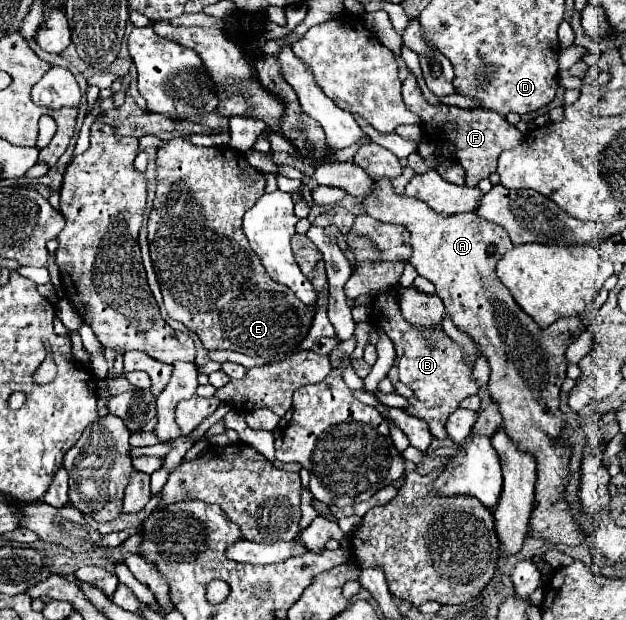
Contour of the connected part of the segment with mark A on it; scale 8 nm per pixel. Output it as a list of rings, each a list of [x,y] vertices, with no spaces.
[[[376,143],[364,145],[356,153],[354,163],[358,167],[362,167],[372,179],[380,179],[380,181],[374,181],[376,183],[374,193],[362,201],[366,211],[374,219],[382,219],[384,223],[404,225],[410,231],[410,235],[412,235],[412,239],[410,239],[410,243],[412,243],[410,265],[418,271],[420,277],[426,277],[428,281],[434,283],[436,295],[442,299],[442,303],[446,307],[446,315],[452,319],[456,329],[464,331],[472,341],[478,343],[482,355],[486,357],[486,361],[490,365],[488,391],[490,391],[494,403],[498,403],[498,411],[502,411],[504,431],[516,443],[518,451],[530,453],[536,459],[536,475],[538,475],[536,503],[538,505],[534,507],[532,517],[530,517],[532,537],[542,539],[542,541],[550,541],[550,543],[562,543],[562,545],[584,543],[588,533],[580,531],[580,525],[574,521],[574,515],[570,513],[570,507],[566,503],[566,483],[568,483],[568,465],[570,465],[572,449],[568,447],[568,441],[562,437],[566,419],[564,419],[564,413],[560,411],[560,387],[566,379],[566,367],[568,367],[566,349],[574,341],[574,335],[580,335],[584,331],[580,317],[564,317],[564,319],[552,323],[550,327],[540,329],[516,305],[510,291],[496,279],[496,263],[512,247],[508,233],[500,225],[494,225],[494,223],[478,217],[476,213],[460,213],[460,215],[452,215],[452,217],[436,215],[426,203],[420,203],[418,199],[412,199],[406,195],[396,195],[388,179],[402,175],[402,165],[394,153],[390,153],[388,149],[380,147]]]

